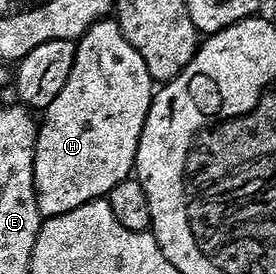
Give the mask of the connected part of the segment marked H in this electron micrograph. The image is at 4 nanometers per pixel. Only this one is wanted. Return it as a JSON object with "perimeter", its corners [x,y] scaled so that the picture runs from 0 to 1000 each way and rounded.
{"perimeter":[[[406,62],[366,69],[312,124],[293,128],[279,153],[279,186],[272,190],[272,219],[257,248],[257,277],[243,277],[243,307],[228,307],[214,350],[199,350],[199,365],[185,365],[185,380],[163,391],[156,405],[163,449],[156,442],[145,449],[134,482],[134,551],[120,573],[120,653],[134,690],[134,752],[149,766],[152,785],[225,781],[246,766],[268,766],[275,752],[297,752],[304,737],[341,737],[351,723],[380,723],[395,693],[417,686],[417,672],[431,672],[453,650],[471,646],[496,584],[504,496],[540,405],[540,376],[554,369],[558,339],[562,303],[533,263],[533,234],[518,234],[518,204],[504,204],[504,190],[489,190],[489,175],[475,175],[460,131],[446,131],[438,91]]]}

